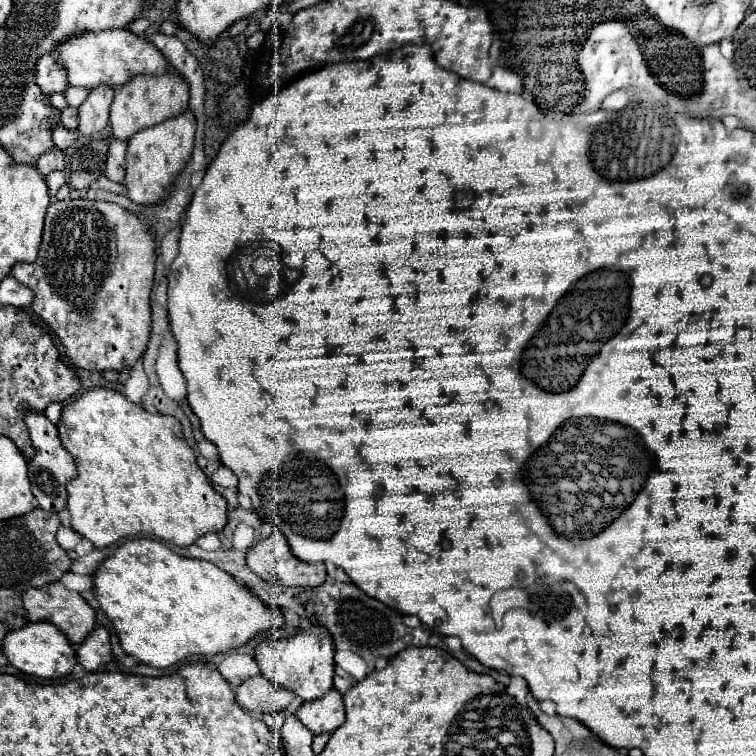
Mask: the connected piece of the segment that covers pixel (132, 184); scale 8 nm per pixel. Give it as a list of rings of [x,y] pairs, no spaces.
[[[186,108],[178,116],[168,118],[168,122],[160,122],[156,126],[144,128],[128,140],[124,186],[128,188],[128,196],[130,196],[132,202],[136,202],[136,204],[156,204],[158,200],[164,198],[166,186],[170,186],[174,182],[176,174],[190,160],[194,130],[196,130],[194,112],[190,108]]]

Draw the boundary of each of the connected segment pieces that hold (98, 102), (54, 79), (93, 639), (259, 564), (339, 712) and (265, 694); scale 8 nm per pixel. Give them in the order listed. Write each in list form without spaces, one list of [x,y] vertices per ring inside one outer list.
[[[98,86],[90,90],[84,104],[78,108],[80,134],[94,136],[108,124],[108,110],[110,110],[112,98],[114,98],[114,88],[110,86]]]
[[[44,54],[42,58],[38,58],[38,64],[34,68],[34,76],[36,76],[38,88],[42,92],[46,92],[46,94],[50,94],[50,92],[62,92],[68,86],[66,72],[54,60],[54,54]]]
[[[96,628],[88,634],[84,642],[76,646],[76,658],[88,672],[96,672],[100,664],[112,660],[110,652],[110,634],[106,628]]]
[[[274,530],[270,536],[262,538],[256,542],[248,552],[246,552],[246,564],[248,568],[258,574],[260,578],[272,582],[272,584],[282,584],[282,586],[318,586],[326,580],[326,568],[324,564],[308,564],[298,560],[292,550],[288,540],[280,530]]]
[[[332,688],[322,698],[316,698],[314,702],[304,702],[296,710],[296,716],[308,730],[312,730],[312,734],[330,734],[344,722],[342,694]]]
[[[258,674],[238,686],[236,702],[240,704],[240,708],[256,714],[264,714],[264,712],[276,714],[288,708],[294,702],[294,696],[296,694],[292,690],[274,686],[274,682]]]

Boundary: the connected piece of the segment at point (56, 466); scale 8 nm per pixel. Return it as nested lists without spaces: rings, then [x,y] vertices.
[[[26,410],[26,426],[30,430],[30,440],[34,446],[34,458],[30,458],[28,462],[28,478],[32,484],[32,494],[42,510],[60,512],[68,502],[66,482],[76,476],[74,458],[62,446],[62,440],[58,438],[58,428],[44,414],[34,414],[34,410]]]

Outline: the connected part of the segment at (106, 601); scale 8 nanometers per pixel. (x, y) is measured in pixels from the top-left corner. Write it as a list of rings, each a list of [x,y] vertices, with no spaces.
[[[134,538],[134,540],[128,540],[124,542],[122,546],[118,546],[114,550],[114,554],[110,554],[100,566],[98,570],[92,574],[92,580],[94,580],[94,596],[102,608],[102,612],[108,616],[108,620],[112,622],[112,628],[120,640],[120,646],[126,654],[134,656],[136,660],[140,660],[142,664],[148,664],[148,666],[154,666],[154,668],[168,668],[192,654],[218,654],[218,652],[228,652],[232,648],[238,648],[242,644],[246,644],[254,634],[258,632],[264,632],[264,630],[272,630],[272,628],[278,628],[284,624],[284,618],[282,618],[282,612],[278,606],[268,606],[264,604],[258,596],[254,596],[246,586],[238,584],[230,574],[226,574],[224,570],[216,568],[212,562],[206,562],[206,560],[192,560],[192,558],[184,558],[184,556],[178,556],[174,554],[170,548],[166,548],[162,542],[158,540],[152,540],[152,538]]]

